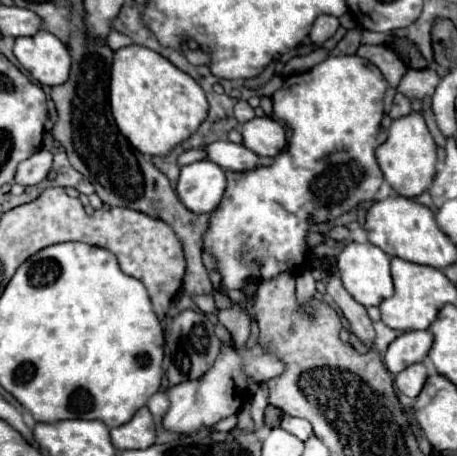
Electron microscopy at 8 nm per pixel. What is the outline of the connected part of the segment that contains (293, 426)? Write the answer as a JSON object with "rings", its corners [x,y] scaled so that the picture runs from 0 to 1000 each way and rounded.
{"rings":[[[619,912],[615,921],[615,939],[646,952],[654,965],[672,965],[676,956],[685,956],[685,939],[672,921],[663,917],[646,917],[646,912]]]}

